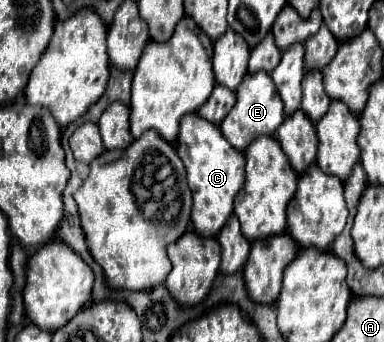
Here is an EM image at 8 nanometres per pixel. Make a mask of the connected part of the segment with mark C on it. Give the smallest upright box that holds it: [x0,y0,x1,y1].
[177,113,245,237]

